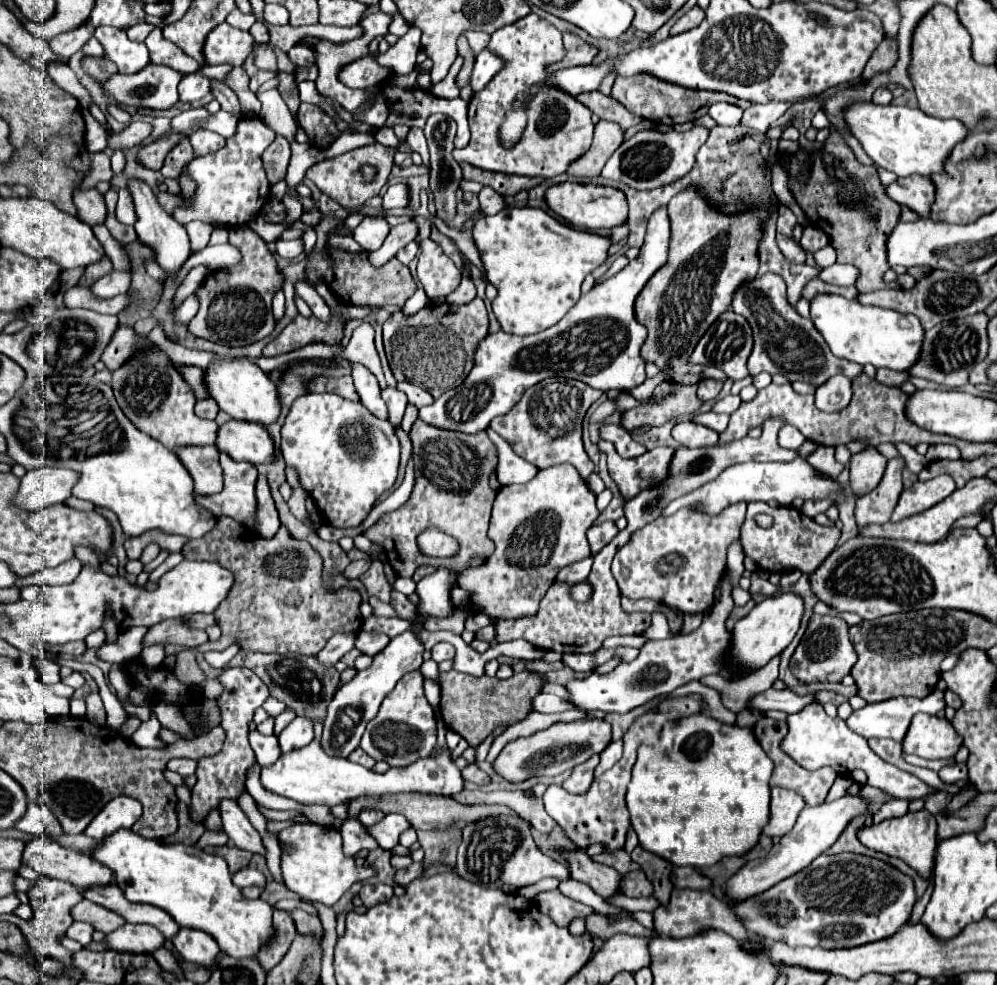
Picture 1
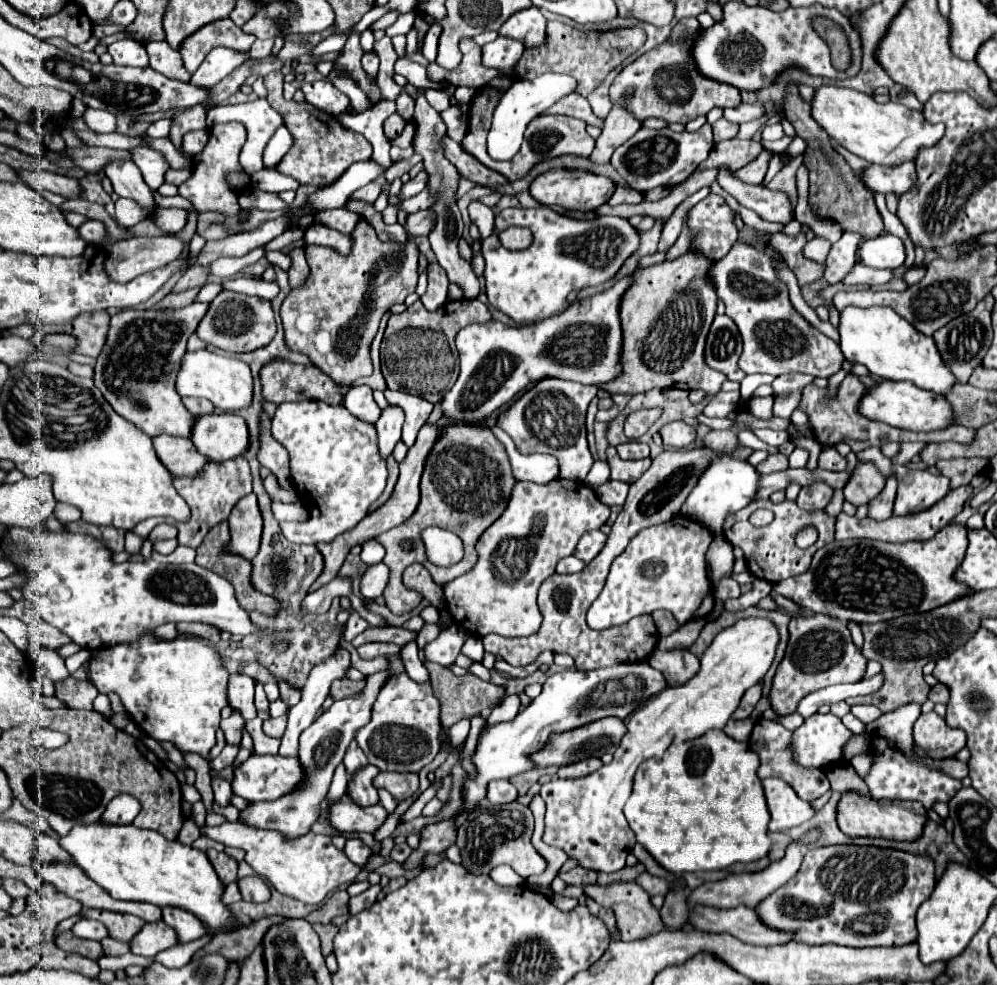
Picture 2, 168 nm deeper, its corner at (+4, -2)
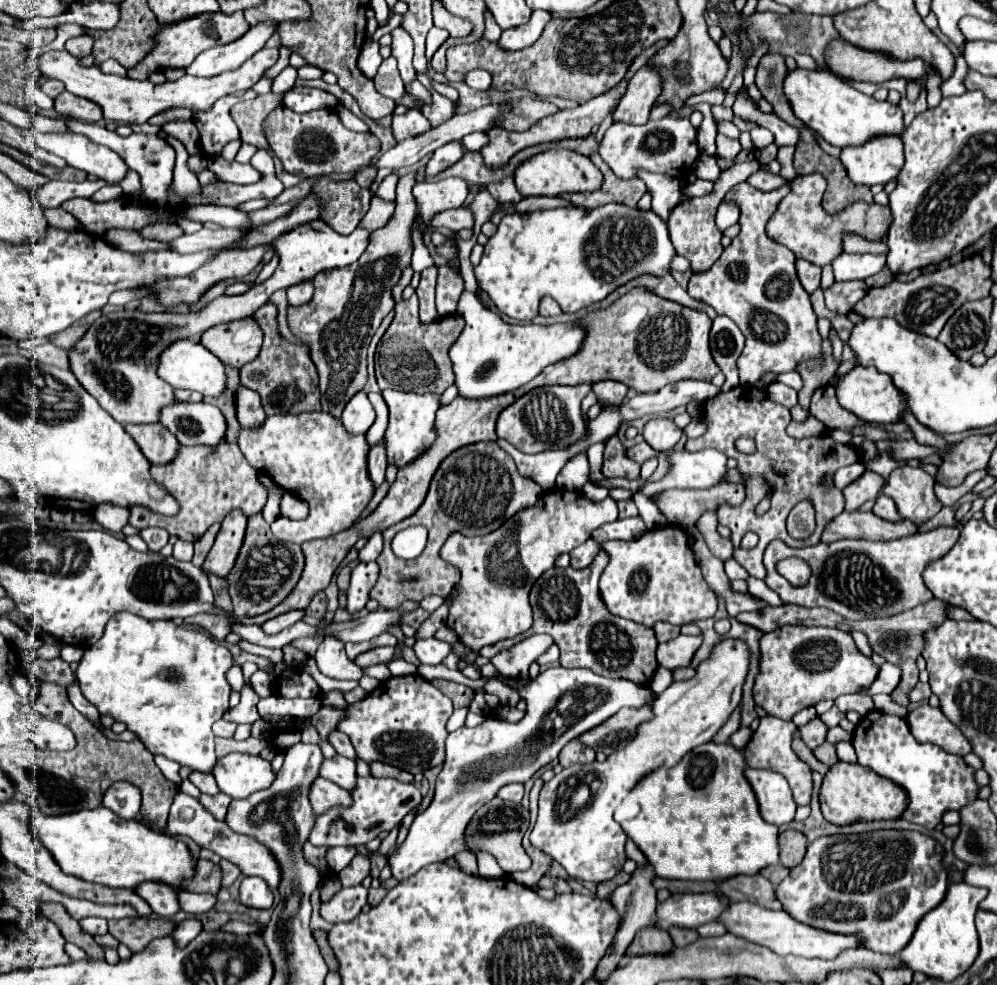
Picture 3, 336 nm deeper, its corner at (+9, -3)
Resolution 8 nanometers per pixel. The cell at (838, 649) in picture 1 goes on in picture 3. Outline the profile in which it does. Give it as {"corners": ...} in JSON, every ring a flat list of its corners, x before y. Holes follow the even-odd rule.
{"corners":[[782,626,776,628,774,632,768,632,760,638,760,670,756,674,754,680,754,700,758,706,762,706,770,716,782,718,782,720,792,720,792,716,796,712,800,712,802,708,814,706,820,700,834,700,842,694,850,694,850,692,862,692,866,688,870,688,870,684,876,680,878,676,878,668,872,658,864,656,850,632,844,630,836,630,836,628,808,628,808,626]]}

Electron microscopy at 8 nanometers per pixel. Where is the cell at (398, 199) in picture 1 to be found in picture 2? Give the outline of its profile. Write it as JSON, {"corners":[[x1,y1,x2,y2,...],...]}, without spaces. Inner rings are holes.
{"corners":[[421,171,415,179,411,179,411,181,407,181,407,183,401,185,401,191,399,191,399,195,397,195,399,201,405,201,405,199,421,193,421,191,425,189,425,183,427,183,427,175,425,175,425,171]]}

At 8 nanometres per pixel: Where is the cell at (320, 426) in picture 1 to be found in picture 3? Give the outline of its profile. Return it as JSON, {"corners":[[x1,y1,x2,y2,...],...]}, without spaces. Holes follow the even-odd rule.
{"corners":[[326,412,268,416,258,428,240,428,238,446,250,466,310,504,310,514,304,520,290,520,282,515,276,518,270,528,278,540,302,544,348,530,374,494,366,468,366,438,352,438,344,426]]}

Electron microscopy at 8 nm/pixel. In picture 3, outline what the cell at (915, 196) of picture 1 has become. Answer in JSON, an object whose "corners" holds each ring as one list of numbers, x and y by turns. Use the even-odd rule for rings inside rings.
{"corners":[[874,136,862,146,842,148,840,160,856,184,886,184,896,178,904,164,900,136]]}

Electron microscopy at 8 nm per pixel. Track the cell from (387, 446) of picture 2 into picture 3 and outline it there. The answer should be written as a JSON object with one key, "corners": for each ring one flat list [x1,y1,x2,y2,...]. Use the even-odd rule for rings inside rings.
{"corners":[[384,440,376,448,370,450,368,454,368,472,374,488,378,488,384,482,384,472,386,472,386,450,384,450]]}

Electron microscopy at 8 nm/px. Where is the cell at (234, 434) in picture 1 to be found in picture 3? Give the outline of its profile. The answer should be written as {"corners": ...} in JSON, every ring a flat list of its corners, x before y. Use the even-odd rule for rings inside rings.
{"corners":[[178,402,162,408,160,420,164,428,168,428,176,440,184,446,206,444,216,446,224,440,226,422,222,412,206,402]]}

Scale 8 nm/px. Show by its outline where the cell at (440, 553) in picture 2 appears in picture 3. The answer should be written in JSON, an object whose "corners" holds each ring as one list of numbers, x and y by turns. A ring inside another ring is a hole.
{"corners":[[552,490,542,496,538,506,518,512,488,536,468,538,458,532,452,534,440,554,462,572,446,622,458,634,458,642,480,652,482,646,526,632,532,626,528,602,532,584,544,570,554,566,560,554,584,544,592,530,614,520,618,520,618,506,612,498,590,502,578,492]]}

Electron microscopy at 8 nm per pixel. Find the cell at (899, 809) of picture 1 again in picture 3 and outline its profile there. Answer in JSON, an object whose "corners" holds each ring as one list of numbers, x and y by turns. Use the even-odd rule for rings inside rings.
{"corners":[[878,710,868,712,852,732,852,746,856,750,858,764,890,778,908,792,908,822,926,830,934,830,942,822,944,812,960,810,978,798,980,786,974,780,974,768,968,766,962,756,950,754,934,744,920,744,902,716]]}

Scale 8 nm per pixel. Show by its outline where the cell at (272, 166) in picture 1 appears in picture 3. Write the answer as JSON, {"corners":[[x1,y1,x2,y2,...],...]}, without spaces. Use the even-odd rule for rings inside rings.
{"corners":[[302,282,302,284,292,286,292,288,286,290,286,292,288,292,290,306,302,306,302,304,308,304,308,302,312,300,312,292,314,292,314,288,312,288,312,284]]}

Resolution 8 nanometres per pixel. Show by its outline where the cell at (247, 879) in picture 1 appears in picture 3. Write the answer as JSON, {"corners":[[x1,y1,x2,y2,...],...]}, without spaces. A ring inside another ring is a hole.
{"corners":[[244,878,240,884,240,902,250,908,272,908,274,896,262,878]]}

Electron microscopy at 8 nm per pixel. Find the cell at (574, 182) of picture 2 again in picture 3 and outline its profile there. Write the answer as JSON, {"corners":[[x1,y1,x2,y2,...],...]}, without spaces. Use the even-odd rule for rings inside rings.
{"corners":[[546,150,528,160,524,160,514,170,514,182,522,196,558,196,562,192,592,192,602,184,602,172,590,162,588,156,582,156,572,150]]}

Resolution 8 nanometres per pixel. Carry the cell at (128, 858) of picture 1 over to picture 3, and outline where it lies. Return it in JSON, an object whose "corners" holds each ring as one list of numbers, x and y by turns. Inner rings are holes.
{"corners":[[34,806,30,826,42,846,50,850,58,866,66,874,78,876,86,882,106,884,112,888,136,888,140,882,152,880,180,888,182,880,194,876,196,860,182,840,150,832,148,826,134,818,122,820,106,806,68,812,64,816,46,816,38,806]]}

